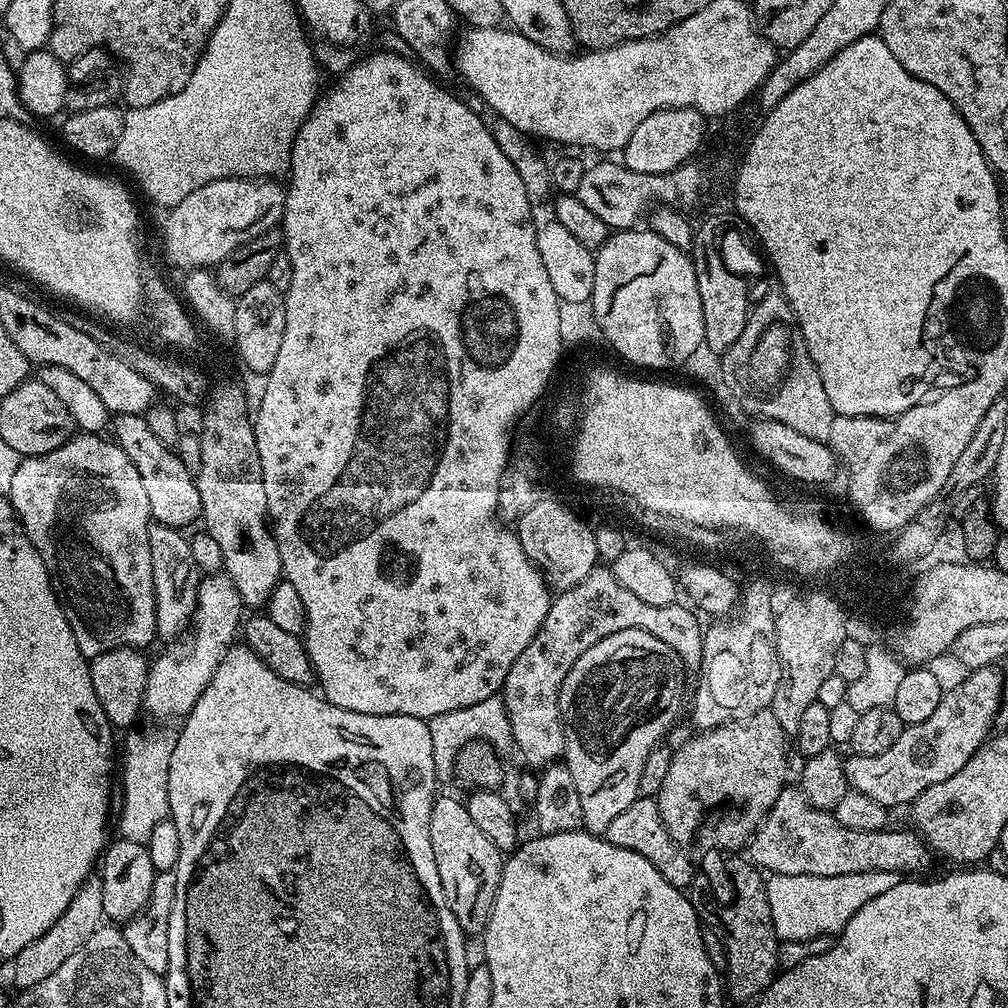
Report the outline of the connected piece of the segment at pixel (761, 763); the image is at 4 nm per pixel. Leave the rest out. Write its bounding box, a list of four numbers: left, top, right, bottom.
[654,710,789,857]

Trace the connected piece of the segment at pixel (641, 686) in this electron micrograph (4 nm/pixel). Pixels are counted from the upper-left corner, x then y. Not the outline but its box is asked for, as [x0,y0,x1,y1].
[560,630,684,834]

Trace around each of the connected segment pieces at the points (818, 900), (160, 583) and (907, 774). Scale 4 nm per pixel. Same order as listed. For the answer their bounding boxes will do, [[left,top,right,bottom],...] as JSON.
[[766,871,900,941],[148,523,196,641],[844,668,1002,810]]

